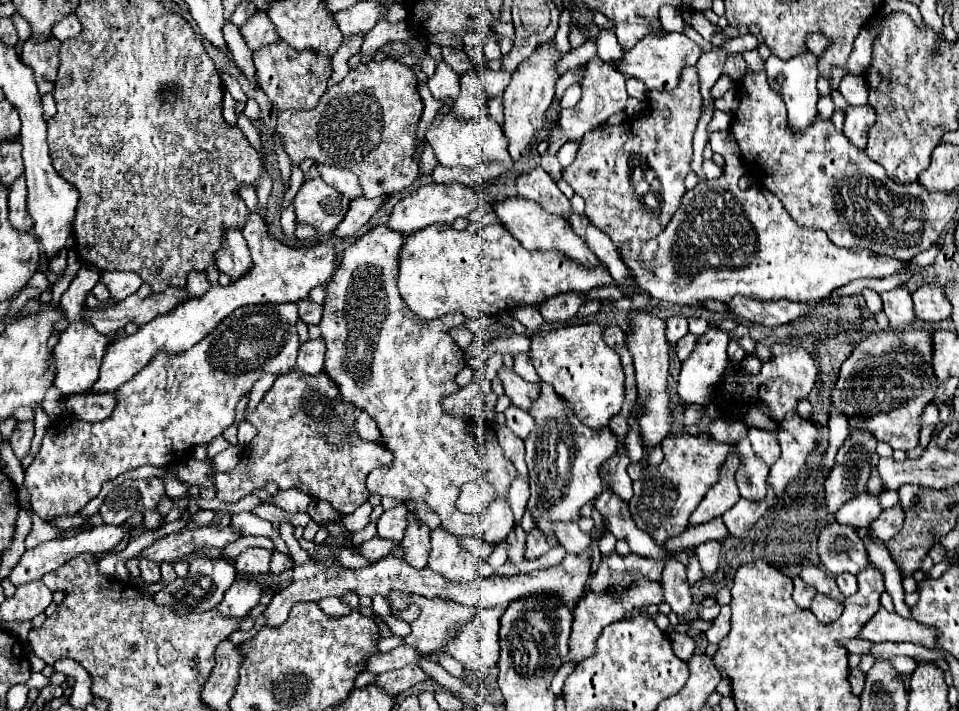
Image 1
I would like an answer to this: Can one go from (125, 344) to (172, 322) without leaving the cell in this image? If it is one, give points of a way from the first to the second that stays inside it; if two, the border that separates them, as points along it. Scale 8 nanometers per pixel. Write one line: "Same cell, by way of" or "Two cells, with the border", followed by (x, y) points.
Same cell, by way of (146, 334)

